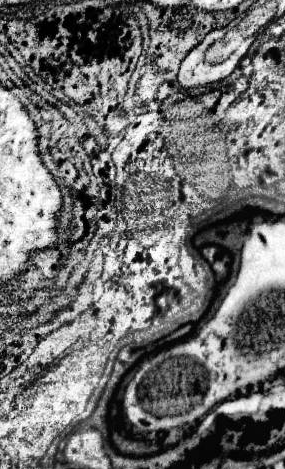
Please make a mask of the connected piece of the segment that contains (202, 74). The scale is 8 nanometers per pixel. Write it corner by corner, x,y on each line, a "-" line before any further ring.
231,26
221,28
221,30
213,30
209,32
203,42
199,42
181,62
181,70
179,70
179,84
185,88
193,88
193,86
201,86
201,84
213,84
213,82
221,82
223,78
227,78
239,64
239,60
247,54
247,48
251,46
251,42
255,40
255,36
249,36
247,40
243,40
237,50
225,58
223,62
207,62
205,60
205,52
207,48
215,42
225,38
225,34
231,30

